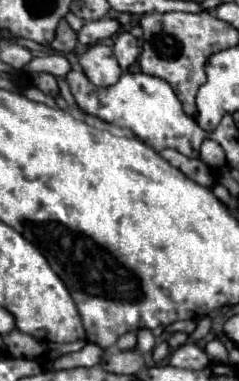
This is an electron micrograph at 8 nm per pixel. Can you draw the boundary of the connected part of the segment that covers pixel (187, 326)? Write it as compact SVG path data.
M184 320L168 325L165 329L165 332L168 334L175 332L185 332L187 334L191 334L195 328L196 328L195 320Z

